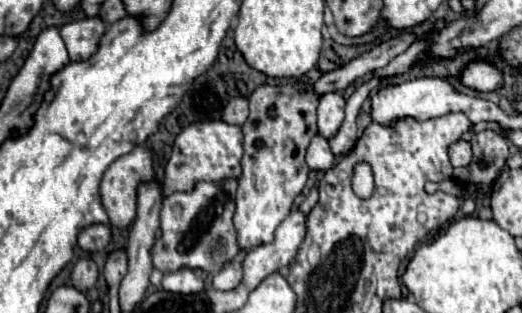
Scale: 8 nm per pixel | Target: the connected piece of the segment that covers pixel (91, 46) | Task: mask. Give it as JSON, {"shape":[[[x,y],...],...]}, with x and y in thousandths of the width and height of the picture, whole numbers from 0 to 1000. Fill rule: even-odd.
{"shape":[[[190,51],[125,77],[117,89],[117,121],[128,147],[132,185],[140,198],[167,192],[186,160],[186,134],[197,115],[201,89],[205,89],[205,77]]]}

